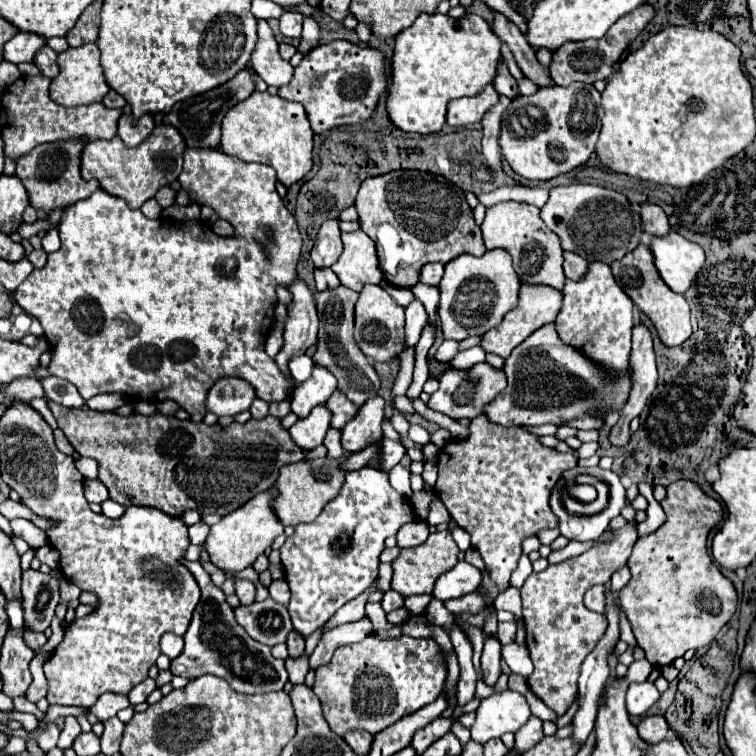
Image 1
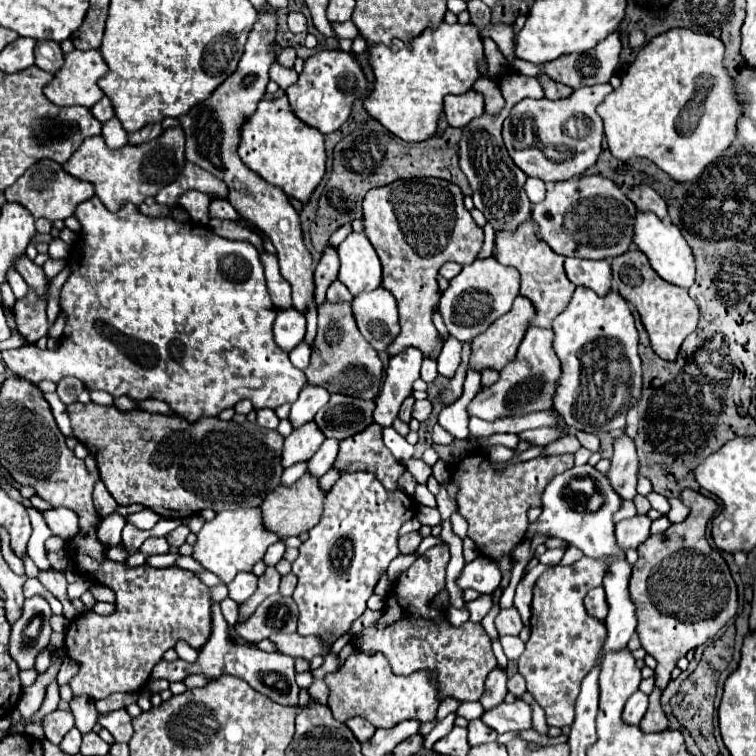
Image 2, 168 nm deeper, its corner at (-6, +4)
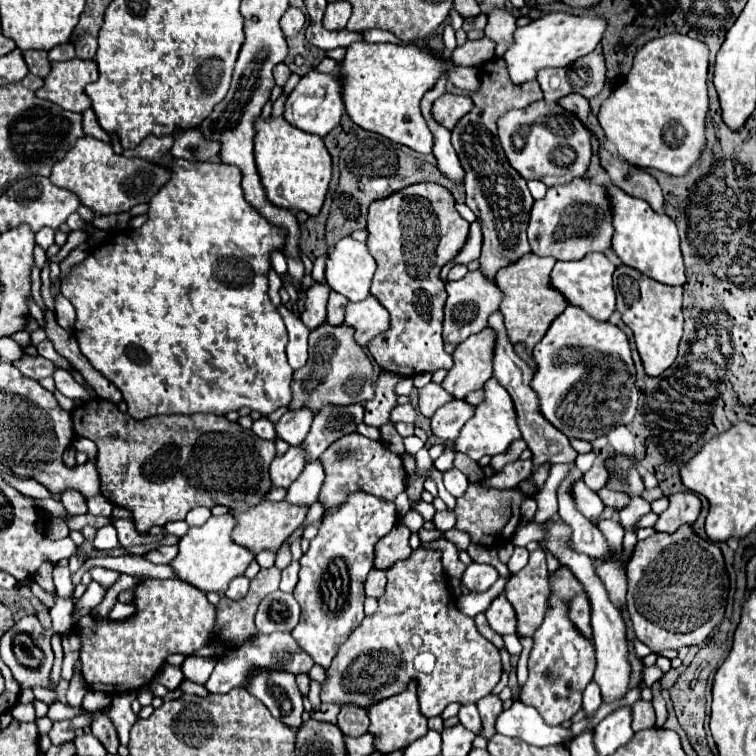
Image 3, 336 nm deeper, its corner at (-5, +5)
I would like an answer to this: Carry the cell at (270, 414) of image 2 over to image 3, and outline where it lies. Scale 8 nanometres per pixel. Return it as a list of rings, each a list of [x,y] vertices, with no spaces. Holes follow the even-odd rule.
[[[260,417],[258,421],[254,421],[252,431],[254,431],[256,435],[260,435],[260,439],[274,441],[274,423],[270,423],[266,417]]]

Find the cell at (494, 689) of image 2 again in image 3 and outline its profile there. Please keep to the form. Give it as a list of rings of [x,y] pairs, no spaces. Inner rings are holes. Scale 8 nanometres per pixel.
[[[486,695],[484,699],[480,699],[478,703],[478,711],[482,717],[482,729],[480,729],[480,737],[490,739],[492,735],[496,735],[496,717],[502,713],[502,701],[496,695]]]

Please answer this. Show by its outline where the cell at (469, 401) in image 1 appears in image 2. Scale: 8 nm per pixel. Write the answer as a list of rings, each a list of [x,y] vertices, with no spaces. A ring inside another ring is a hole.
[[[417,400],[415,406],[413,406],[413,418],[417,418],[419,422],[427,420],[429,414],[431,414],[431,408],[433,408],[431,400]]]

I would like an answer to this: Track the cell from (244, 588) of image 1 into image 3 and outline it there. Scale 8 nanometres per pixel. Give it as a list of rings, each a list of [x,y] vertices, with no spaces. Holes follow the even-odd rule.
[[[244,575],[236,577],[234,581],[230,581],[230,585],[228,585],[228,589],[226,589],[226,597],[228,597],[228,599],[234,599],[234,601],[246,597],[246,593],[248,593],[248,583],[250,583],[250,579],[246,579]]]

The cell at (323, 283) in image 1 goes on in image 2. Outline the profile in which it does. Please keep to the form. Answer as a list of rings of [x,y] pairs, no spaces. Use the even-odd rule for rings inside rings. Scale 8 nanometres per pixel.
[[[335,280],[327,290],[327,300],[329,302],[341,302],[341,300],[353,300],[353,296],[349,294],[349,290],[347,290],[347,286],[343,282]]]

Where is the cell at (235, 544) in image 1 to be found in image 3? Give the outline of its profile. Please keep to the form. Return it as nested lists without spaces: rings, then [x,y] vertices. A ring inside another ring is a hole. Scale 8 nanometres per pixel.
[[[226,513],[222,517],[210,517],[200,527],[190,527],[188,533],[178,543],[178,555],[168,563],[172,567],[176,579],[190,583],[204,593],[208,593],[208,591],[224,593],[228,589],[228,583],[234,577],[244,575],[244,571],[250,565],[250,561],[254,559],[254,555],[248,549],[232,543],[230,533],[232,533],[234,525],[236,525],[234,517]]]

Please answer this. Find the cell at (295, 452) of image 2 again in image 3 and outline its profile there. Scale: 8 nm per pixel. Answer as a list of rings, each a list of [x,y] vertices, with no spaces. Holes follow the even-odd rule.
[[[290,447],[284,457],[276,457],[270,463],[270,481],[272,487],[288,489],[292,481],[302,473],[304,469],[304,451],[298,447]]]

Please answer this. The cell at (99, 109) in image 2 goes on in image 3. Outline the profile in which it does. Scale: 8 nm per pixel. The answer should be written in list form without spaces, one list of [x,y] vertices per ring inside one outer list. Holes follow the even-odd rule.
[[[86,109],[86,111],[82,113],[82,127],[84,127],[84,133],[86,133],[86,135],[92,135],[92,137],[96,137],[96,139],[100,139],[100,141],[112,145],[110,135],[108,135],[100,125],[98,125],[96,115],[94,115],[92,109]]]

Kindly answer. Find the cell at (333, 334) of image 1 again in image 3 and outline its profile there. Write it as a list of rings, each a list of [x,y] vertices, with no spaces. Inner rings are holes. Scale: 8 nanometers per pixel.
[[[328,323],[320,325],[308,337],[310,359],[308,363],[294,371],[292,377],[292,401],[288,411],[310,409],[312,413],[320,411],[324,405],[354,405],[366,403],[374,397],[374,371],[364,349],[354,341],[354,329],[348,325],[332,327]],[[322,357],[330,357],[328,361]]]

